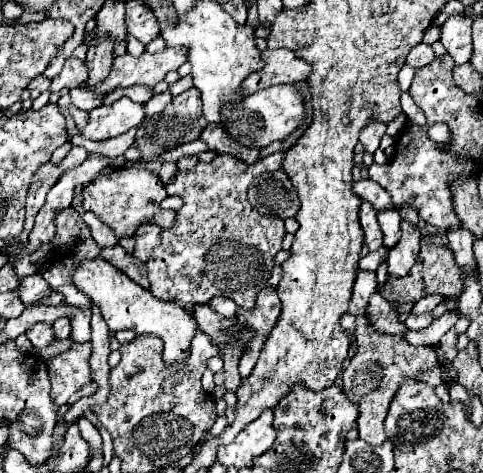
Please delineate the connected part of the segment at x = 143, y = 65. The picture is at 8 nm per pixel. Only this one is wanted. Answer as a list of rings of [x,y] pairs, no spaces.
[[[164,48],[162,52],[156,54],[144,52],[140,58],[132,58],[130,54],[124,54],[114,60],[112,72],[104,82],[100,82],[94,88],[90,88],[84,82],[80,84],[80,88],[98,94],[106,94],[112,92],[114,88],[128,88],[128,86],[152,88],[156,82],[164,80],[166,72],[176,70],[184,62],[186,62],[186,52],[182,52],[182,48]]]

